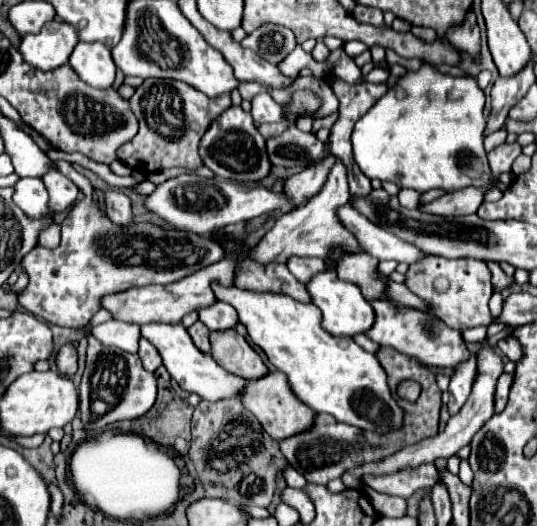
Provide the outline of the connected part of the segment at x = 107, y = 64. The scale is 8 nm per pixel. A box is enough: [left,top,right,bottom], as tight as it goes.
[69,42,115,88]

